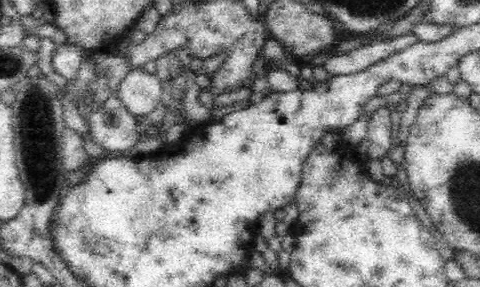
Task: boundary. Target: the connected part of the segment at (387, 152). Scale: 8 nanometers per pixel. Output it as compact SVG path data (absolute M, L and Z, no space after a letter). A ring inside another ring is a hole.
M387 106L380 107L370 114L365 138L370 141L368 149L370 159L381 162L391 157L395 139Z

